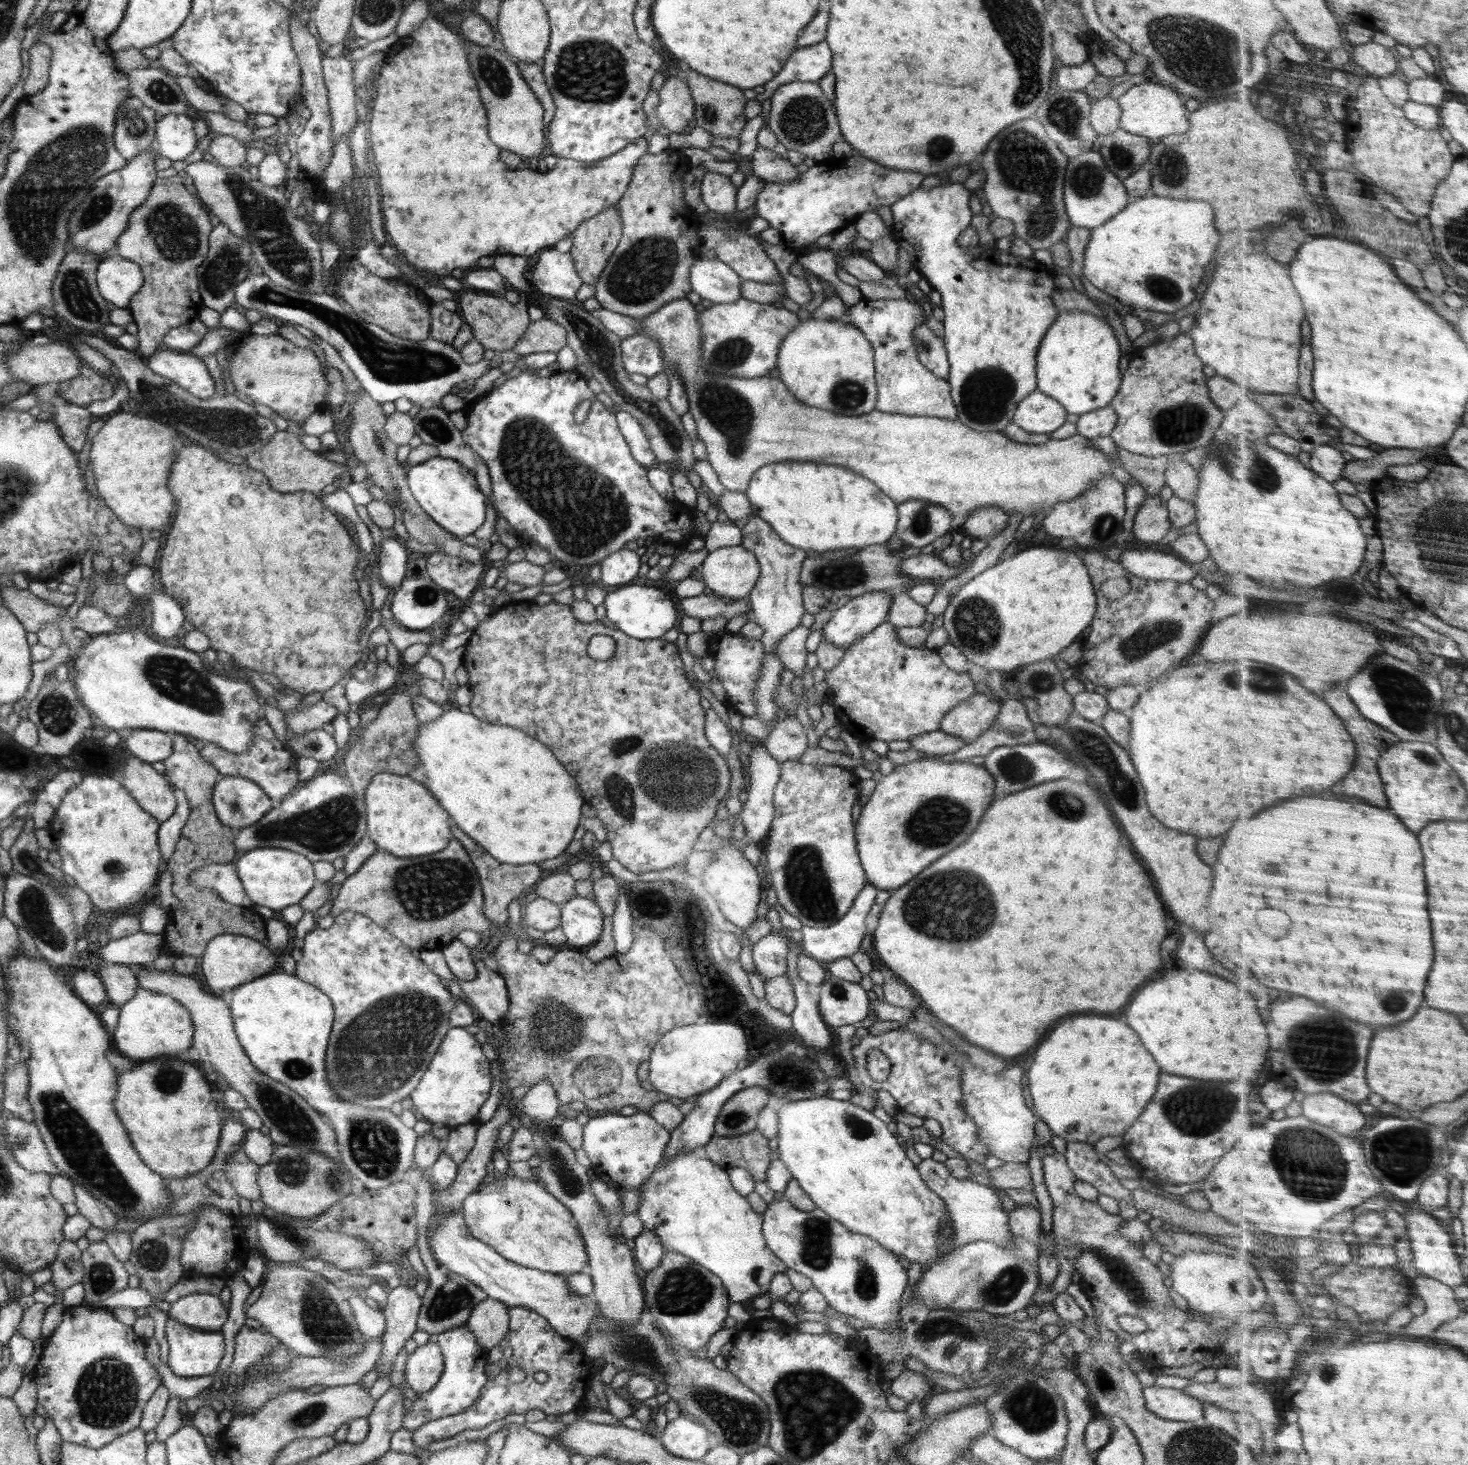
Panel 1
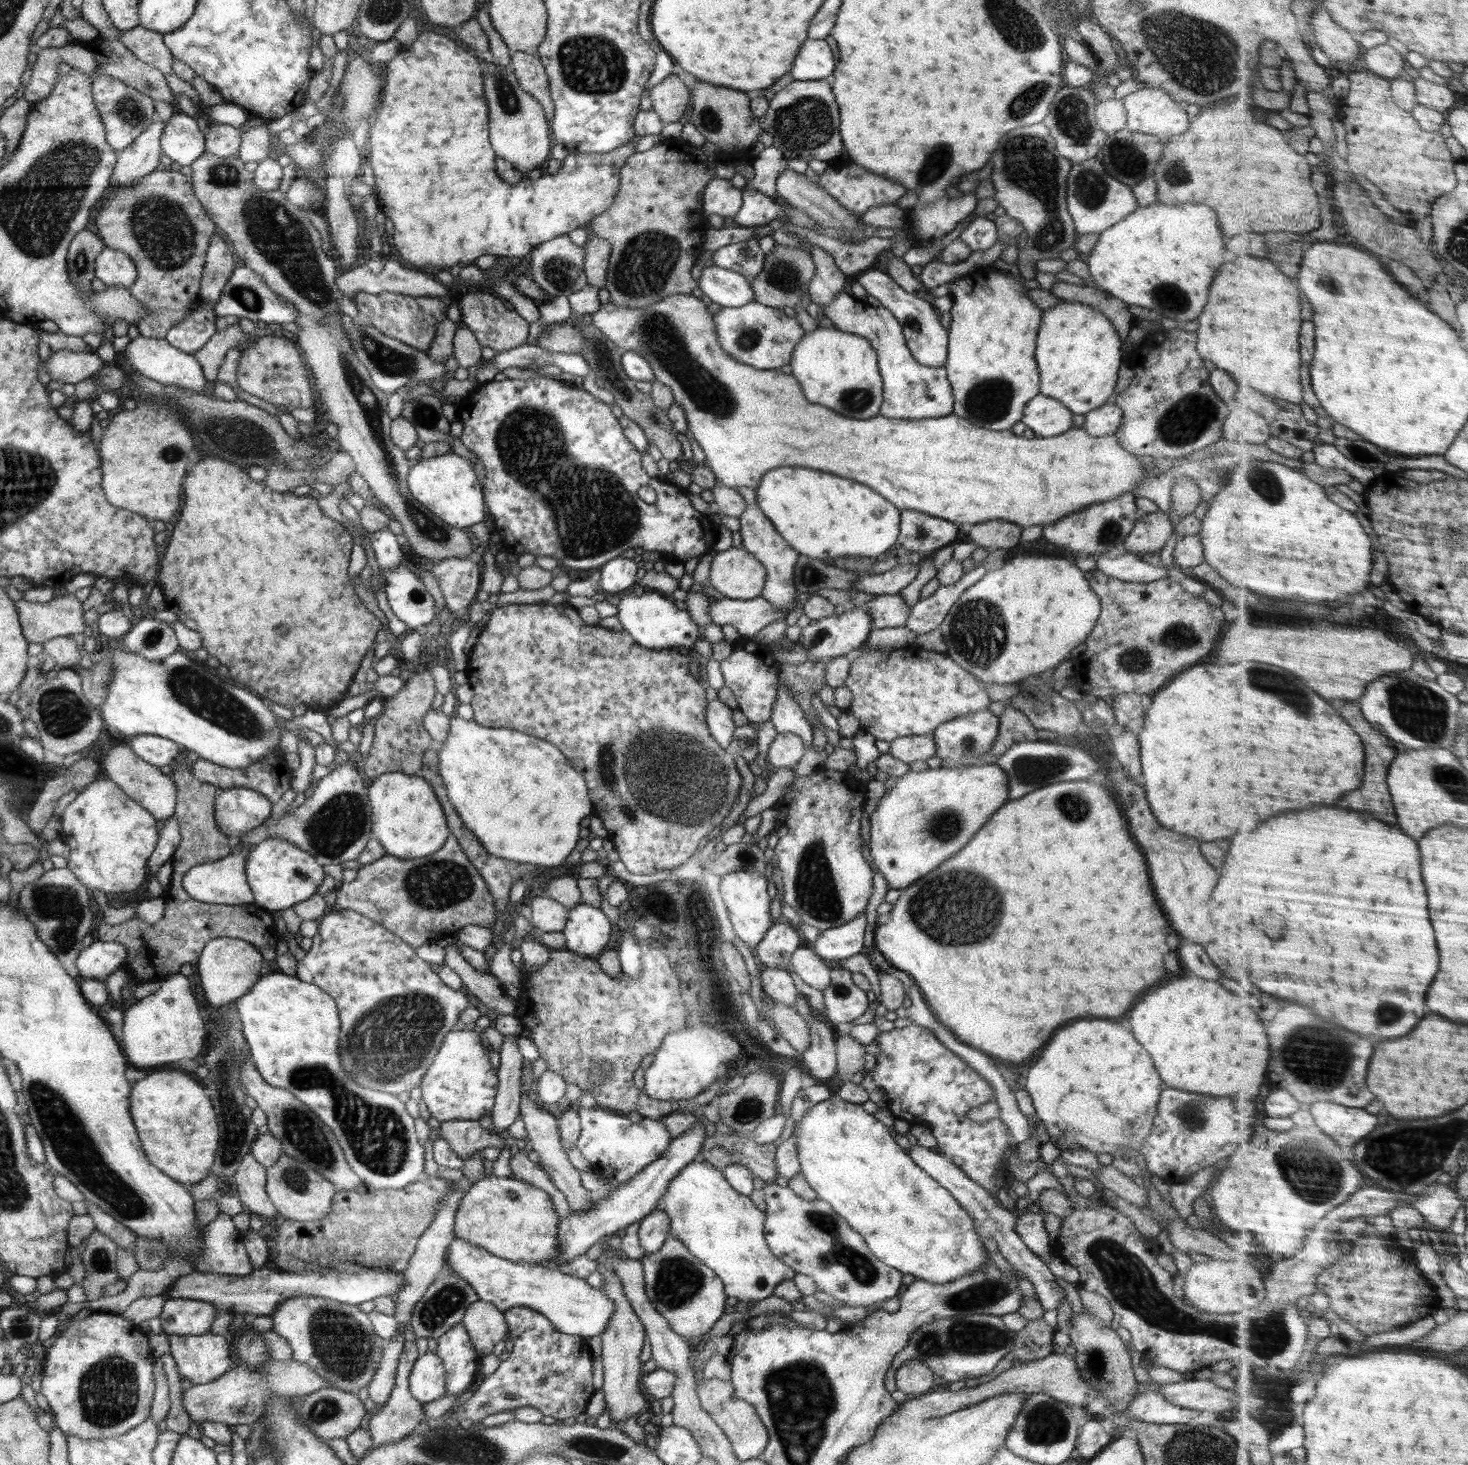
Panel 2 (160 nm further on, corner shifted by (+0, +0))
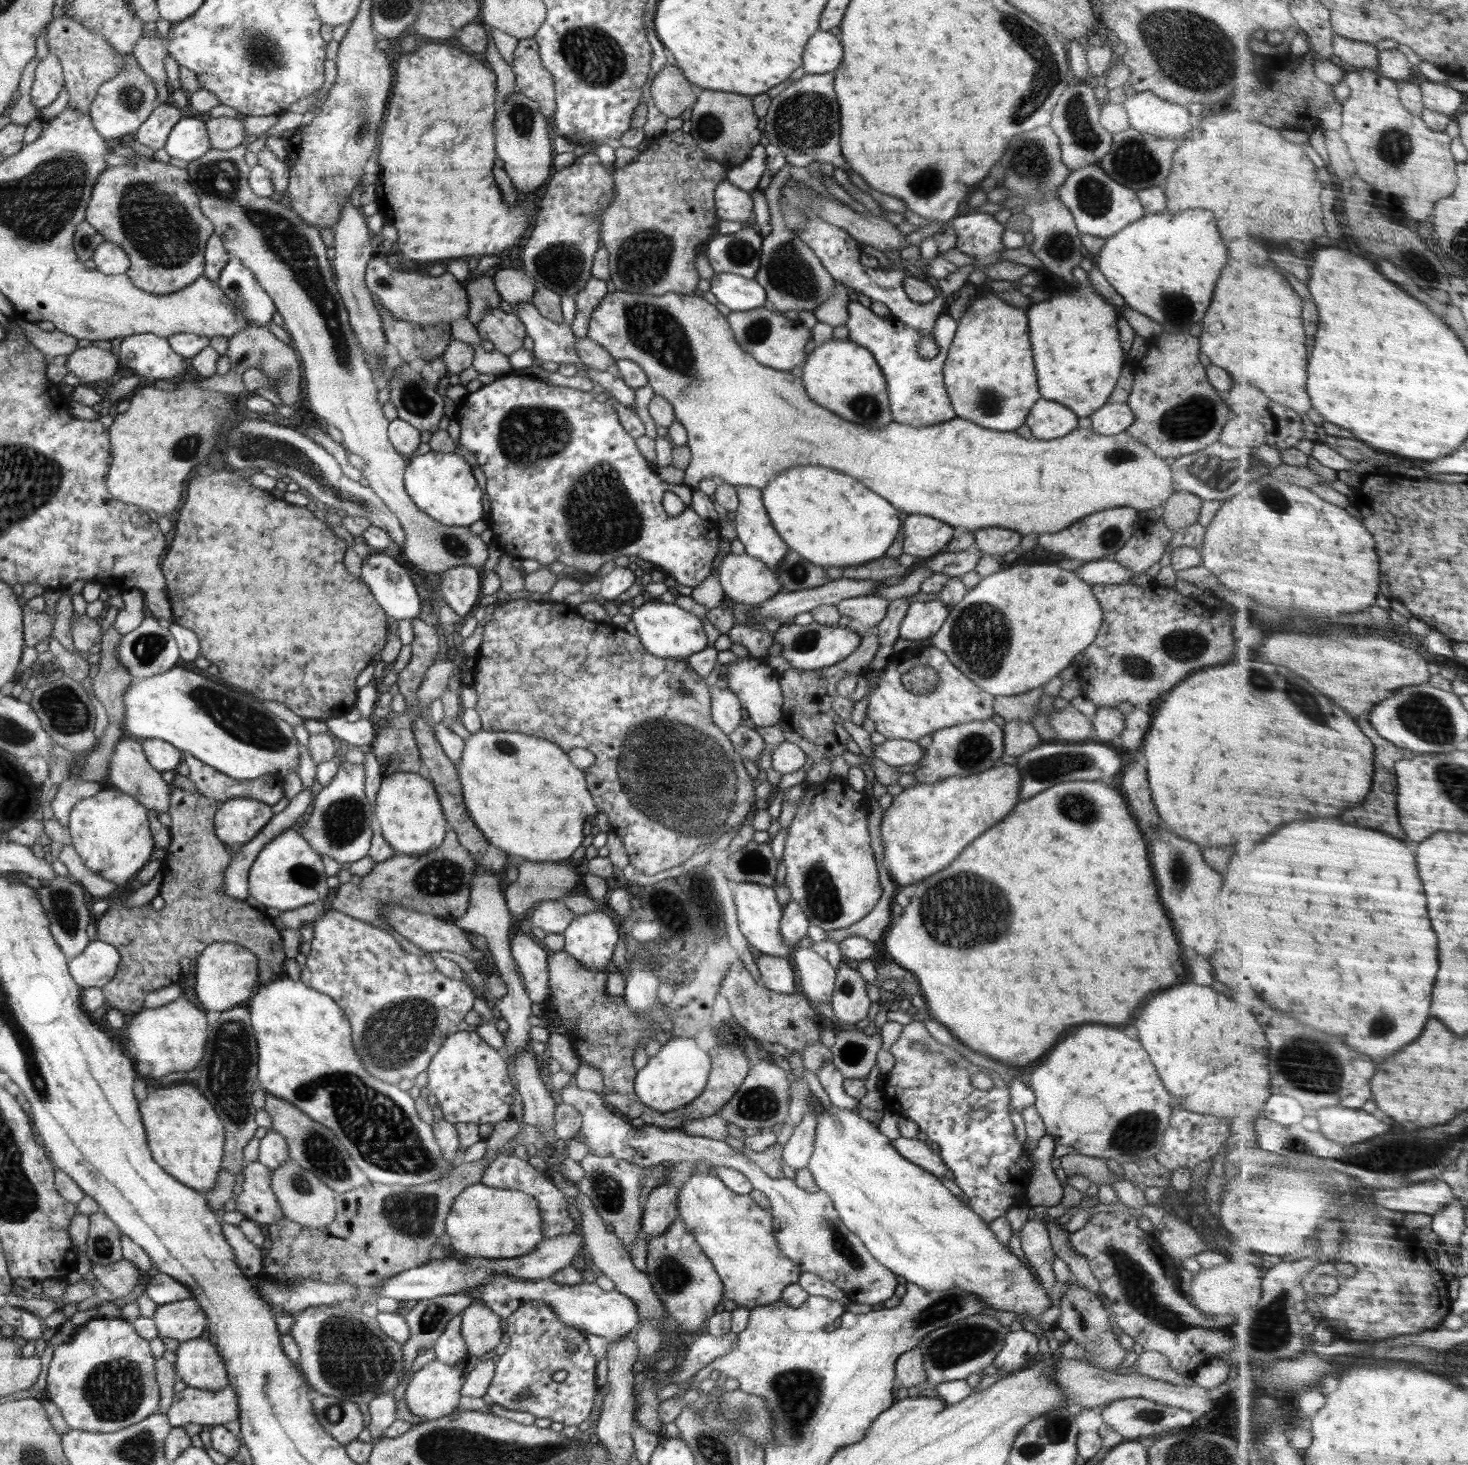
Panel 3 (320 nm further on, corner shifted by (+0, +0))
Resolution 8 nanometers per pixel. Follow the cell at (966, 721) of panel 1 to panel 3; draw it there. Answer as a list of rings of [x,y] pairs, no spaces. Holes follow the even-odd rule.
[[[991,719],[941,728],[929,735],[926,741],[918,740],[917,743],[924,745],[924,756],[913,772],[914,784],[922,784],[925,777],[934,782],[946,780],[951,776],[978,774],[995,766],[1005,754],[1003,730]]]

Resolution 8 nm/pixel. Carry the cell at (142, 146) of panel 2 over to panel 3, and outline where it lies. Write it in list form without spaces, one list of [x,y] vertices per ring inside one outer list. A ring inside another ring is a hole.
[[[172,102],[161,104],[150,113],[150,116],[138,127],[137,133],[132,136],[140,144],[150,150],[157,151],[164,148],[172,127],[185,115]]]

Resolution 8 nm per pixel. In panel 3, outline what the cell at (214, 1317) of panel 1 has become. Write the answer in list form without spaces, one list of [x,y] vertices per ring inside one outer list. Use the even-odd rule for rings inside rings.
[[[196,1299],[161,1304],[153,1316],[161,1338],[186,1342],[200,1337],[207,1329],[207,1318]]]

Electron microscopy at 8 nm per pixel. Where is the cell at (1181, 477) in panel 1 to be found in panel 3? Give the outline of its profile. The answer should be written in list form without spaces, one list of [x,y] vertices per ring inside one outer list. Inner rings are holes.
[[[1193,490],[1174,492],[1163,506],[1165,525],[1175,533],[1194,524],[1198,520],[1202,502]]]

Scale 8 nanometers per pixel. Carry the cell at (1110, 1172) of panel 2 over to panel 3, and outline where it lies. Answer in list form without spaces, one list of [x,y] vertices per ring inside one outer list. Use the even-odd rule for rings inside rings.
[[[1074,1153],[1061,1156],[1060,1162],[1068,1176],[1080,1175],[1099,1185],[1111,1185],[1124,1179],[1124,1176],[1114,1175],[1106,1165],[1106,1160],[1098,1157]]]

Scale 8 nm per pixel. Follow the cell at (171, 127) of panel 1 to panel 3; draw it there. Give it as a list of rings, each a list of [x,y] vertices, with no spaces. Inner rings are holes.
[[[183,115],[172,127],[164,150],[178,160],[198,160],[211,149],[205,122]]]

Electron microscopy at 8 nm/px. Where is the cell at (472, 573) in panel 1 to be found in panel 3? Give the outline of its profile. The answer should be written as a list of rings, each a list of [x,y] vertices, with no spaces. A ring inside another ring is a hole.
[[[455,566],[441,574],[438,597],[458,616],[468,618],[474,612],[481,595],[482,570],[472,566]]]

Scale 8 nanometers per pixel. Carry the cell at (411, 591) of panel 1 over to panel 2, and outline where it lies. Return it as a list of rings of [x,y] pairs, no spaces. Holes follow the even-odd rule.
[[[400,565],[394,570],[382,572],[386,583],[384,592],[392,612],[408,630],[426,626],[438,614],[438,608],[423,582],[408,567]]]

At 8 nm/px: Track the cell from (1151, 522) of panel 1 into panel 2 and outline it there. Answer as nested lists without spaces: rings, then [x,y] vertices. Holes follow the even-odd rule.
[[[1158,510],[1152,514],[1143,513],[1123,544],[1128,553],[1138,557],[1150,552],[1158,552],[1170,538],[1172,529],[1173,520],[1163,511]]]

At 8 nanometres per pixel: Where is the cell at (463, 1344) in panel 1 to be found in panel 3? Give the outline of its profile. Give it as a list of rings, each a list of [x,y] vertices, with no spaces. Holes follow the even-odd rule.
[[[461,1314],[453,1316],[446,1325],[444,1332],[434,1345],[434,1352],[440,1362],[458,1364],[465,1361],[469,1354],[463,1336],[461,1335]]]

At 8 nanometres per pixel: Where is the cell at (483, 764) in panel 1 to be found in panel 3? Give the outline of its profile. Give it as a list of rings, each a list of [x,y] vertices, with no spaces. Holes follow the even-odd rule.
[[[472,732],[465,740],[461,761],[455,769],[473,823],[494,846],[510,856],[534,862],[570,859],[582,844],[585,820],[594,818],[598,813],[584,780],[586,771],[572,766],[568,756],[556,744],[542,738],[524,736],[520,732]]]

